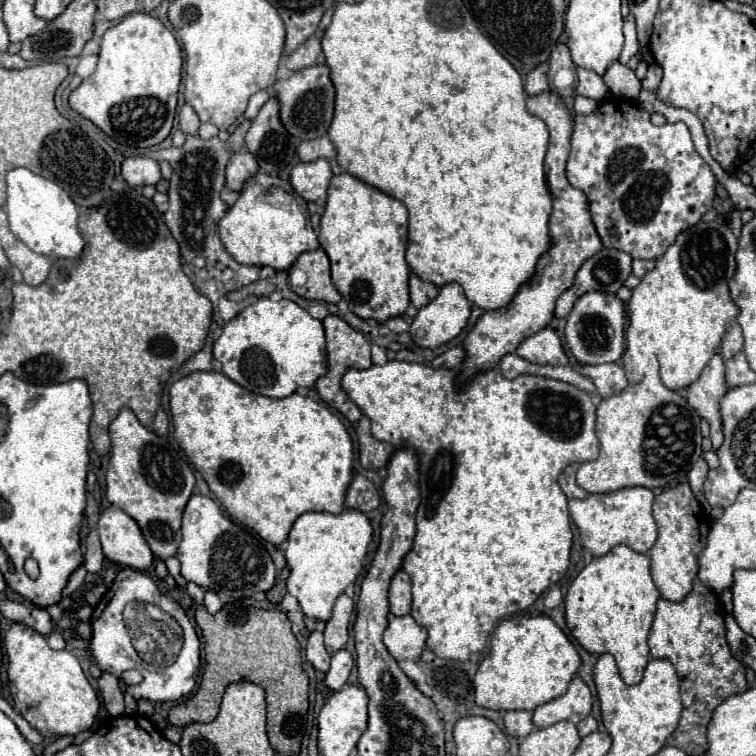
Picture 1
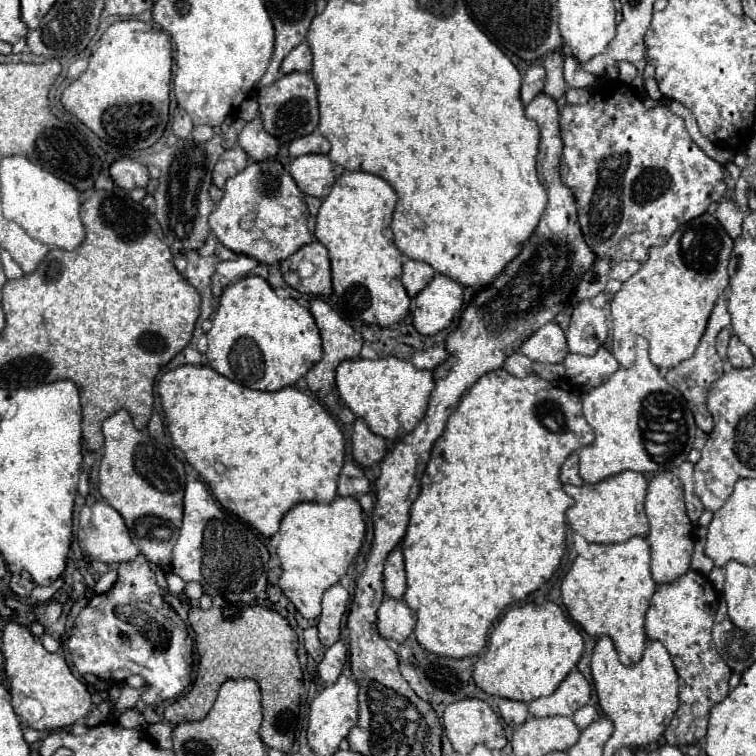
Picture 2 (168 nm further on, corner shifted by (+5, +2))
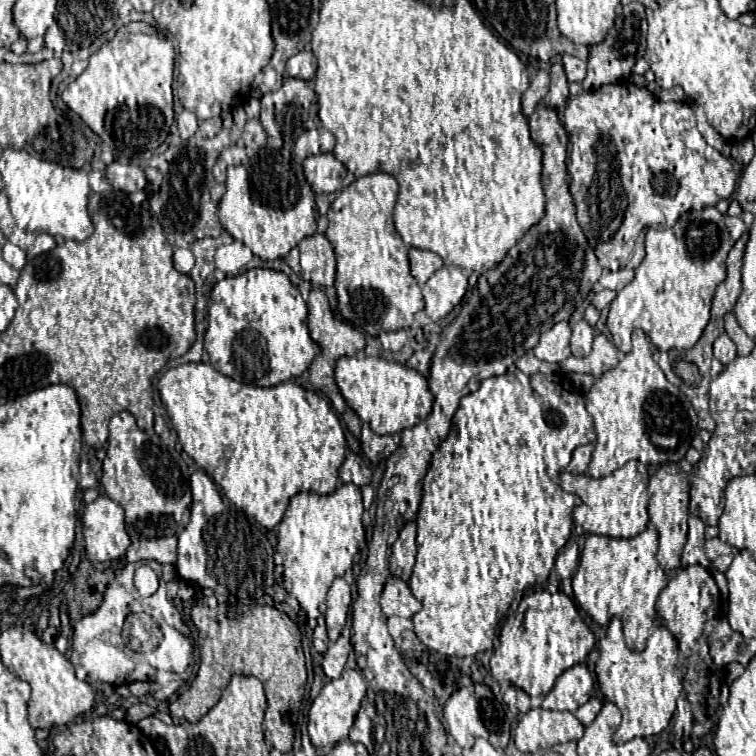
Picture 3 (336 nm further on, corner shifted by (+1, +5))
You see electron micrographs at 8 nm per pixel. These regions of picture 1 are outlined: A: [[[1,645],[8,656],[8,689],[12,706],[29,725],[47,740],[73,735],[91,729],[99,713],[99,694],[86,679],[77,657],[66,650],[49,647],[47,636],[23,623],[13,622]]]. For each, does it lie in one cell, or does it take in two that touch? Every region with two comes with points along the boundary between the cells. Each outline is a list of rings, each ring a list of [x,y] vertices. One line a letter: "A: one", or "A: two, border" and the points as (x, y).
A: one

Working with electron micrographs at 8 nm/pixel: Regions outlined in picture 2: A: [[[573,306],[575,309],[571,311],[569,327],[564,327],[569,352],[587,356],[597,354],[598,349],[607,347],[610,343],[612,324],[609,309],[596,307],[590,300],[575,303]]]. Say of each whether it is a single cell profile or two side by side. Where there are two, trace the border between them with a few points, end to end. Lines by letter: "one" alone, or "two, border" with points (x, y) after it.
A: one

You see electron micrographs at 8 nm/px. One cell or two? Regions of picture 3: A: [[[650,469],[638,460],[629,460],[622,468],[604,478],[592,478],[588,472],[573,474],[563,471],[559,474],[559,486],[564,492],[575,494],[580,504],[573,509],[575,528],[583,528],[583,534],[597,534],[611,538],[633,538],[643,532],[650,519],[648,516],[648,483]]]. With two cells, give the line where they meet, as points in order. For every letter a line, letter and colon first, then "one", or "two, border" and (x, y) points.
A: one

